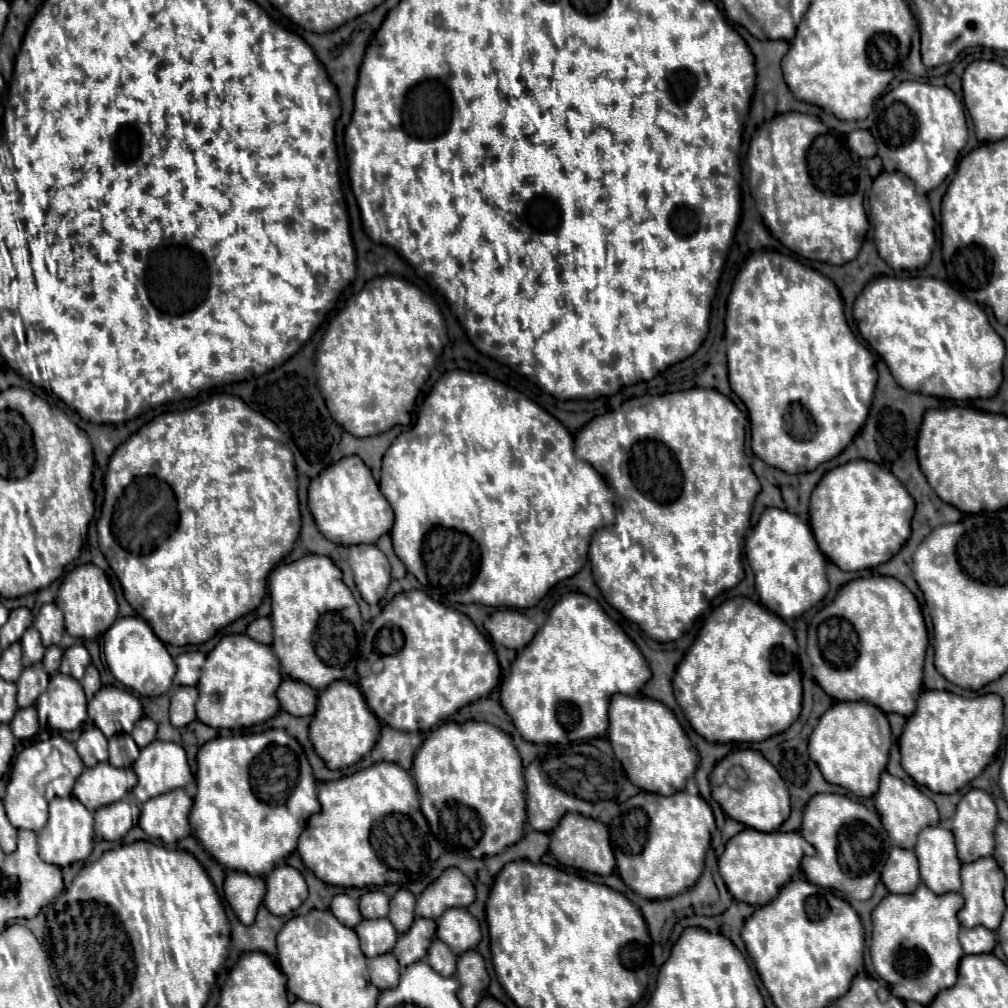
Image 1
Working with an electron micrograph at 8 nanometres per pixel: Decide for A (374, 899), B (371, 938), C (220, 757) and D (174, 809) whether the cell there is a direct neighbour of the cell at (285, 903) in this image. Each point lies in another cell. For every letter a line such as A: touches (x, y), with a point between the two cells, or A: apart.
A: apart
B: apart
C: touches (274, 868)
D: apart

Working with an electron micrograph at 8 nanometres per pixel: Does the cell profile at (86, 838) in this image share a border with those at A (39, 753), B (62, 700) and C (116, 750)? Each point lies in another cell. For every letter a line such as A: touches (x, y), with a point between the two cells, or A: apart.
A: touches (60, 798)
B: apart
C: apart

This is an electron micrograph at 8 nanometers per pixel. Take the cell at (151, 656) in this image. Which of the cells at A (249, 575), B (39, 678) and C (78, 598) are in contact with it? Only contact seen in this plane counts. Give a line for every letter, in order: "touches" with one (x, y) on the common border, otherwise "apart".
A: touches (152, 628)
B: apart
C: touches (108, 629)

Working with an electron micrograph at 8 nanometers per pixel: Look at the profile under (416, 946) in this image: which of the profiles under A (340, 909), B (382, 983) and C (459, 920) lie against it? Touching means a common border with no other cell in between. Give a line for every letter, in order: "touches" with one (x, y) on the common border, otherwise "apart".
A: apart
B: touches (397, 959)
C: touches (435, 928)

